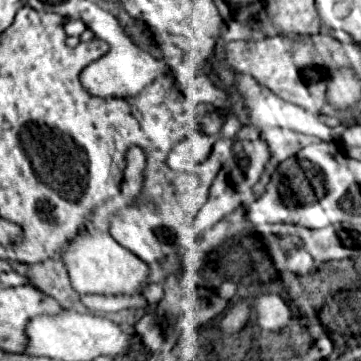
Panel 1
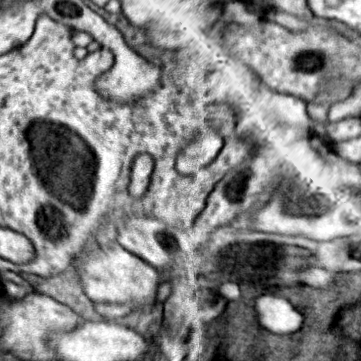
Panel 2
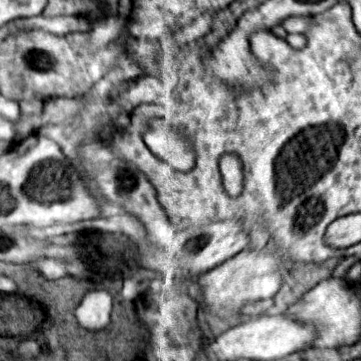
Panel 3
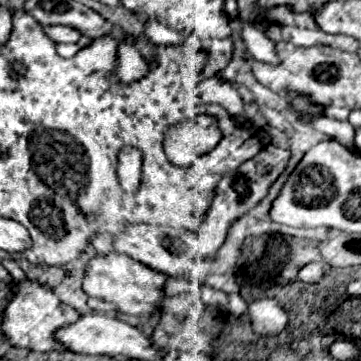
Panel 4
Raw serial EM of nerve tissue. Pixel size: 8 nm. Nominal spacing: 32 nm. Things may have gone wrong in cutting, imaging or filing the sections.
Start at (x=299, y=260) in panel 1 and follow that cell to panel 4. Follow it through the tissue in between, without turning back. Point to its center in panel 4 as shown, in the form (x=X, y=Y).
(x=313, y=273)

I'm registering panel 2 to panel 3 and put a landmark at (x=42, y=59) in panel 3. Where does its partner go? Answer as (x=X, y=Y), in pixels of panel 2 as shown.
(x=311, y=59)

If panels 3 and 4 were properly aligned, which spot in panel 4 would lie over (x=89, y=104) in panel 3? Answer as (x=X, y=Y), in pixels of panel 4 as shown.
(x=274, y=109)

